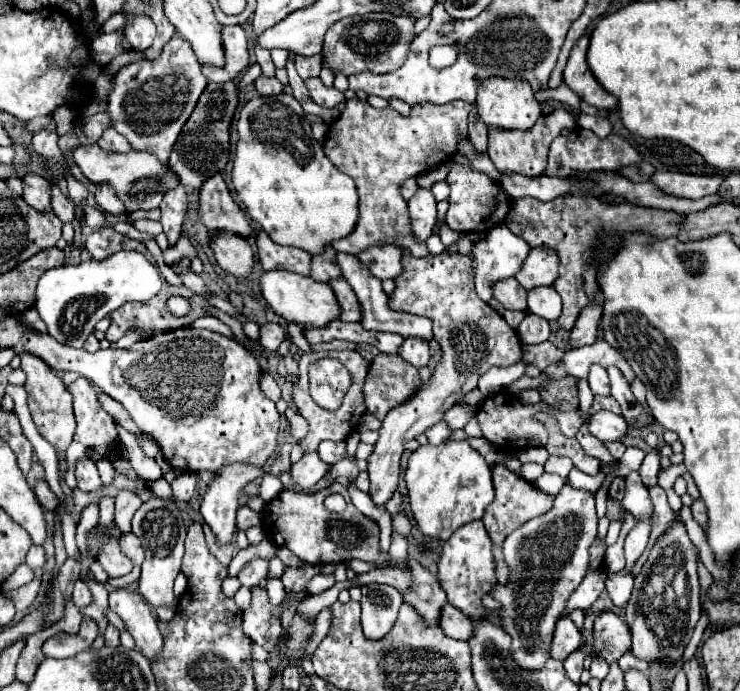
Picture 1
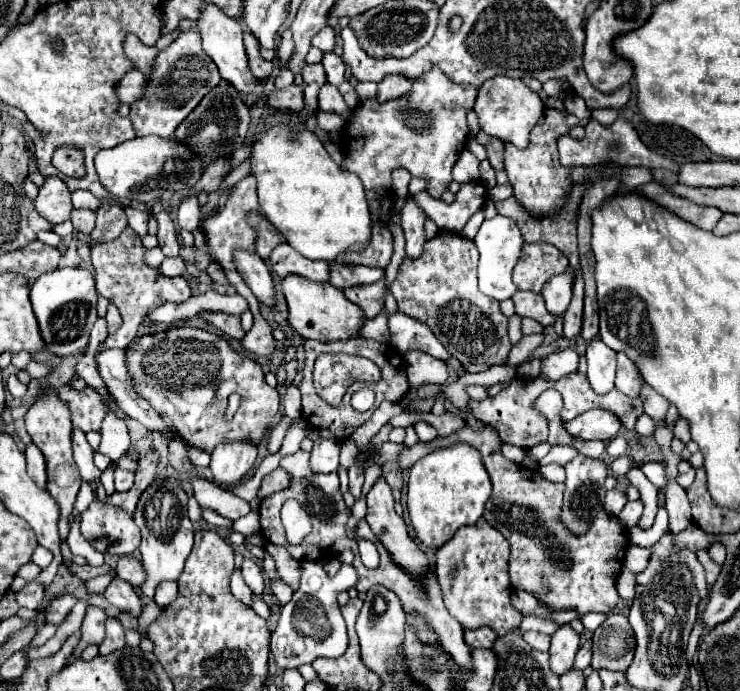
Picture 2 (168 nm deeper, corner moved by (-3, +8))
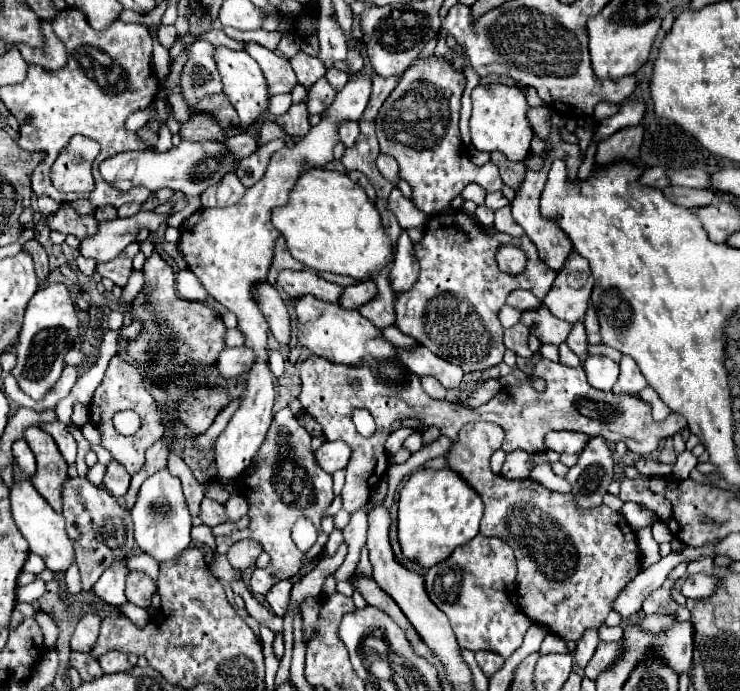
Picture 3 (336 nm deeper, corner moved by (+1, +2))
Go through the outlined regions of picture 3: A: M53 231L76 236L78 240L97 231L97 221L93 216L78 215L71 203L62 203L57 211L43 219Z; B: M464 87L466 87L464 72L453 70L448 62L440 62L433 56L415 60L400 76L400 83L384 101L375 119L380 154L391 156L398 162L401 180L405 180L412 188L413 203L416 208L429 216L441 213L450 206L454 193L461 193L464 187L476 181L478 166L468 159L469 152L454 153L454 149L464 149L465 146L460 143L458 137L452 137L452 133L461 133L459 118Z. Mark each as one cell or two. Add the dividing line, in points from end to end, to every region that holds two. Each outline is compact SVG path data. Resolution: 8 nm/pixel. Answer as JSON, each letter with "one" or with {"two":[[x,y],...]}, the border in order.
{"A":"one","B":"one"}

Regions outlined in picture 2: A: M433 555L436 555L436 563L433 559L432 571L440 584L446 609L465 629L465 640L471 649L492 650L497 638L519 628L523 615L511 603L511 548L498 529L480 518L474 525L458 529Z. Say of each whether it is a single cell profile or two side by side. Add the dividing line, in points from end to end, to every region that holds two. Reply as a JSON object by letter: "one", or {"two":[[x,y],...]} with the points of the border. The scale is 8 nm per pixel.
{"A":{"two":[[465,630],[487,626],[495,632],[497,637]]}}

